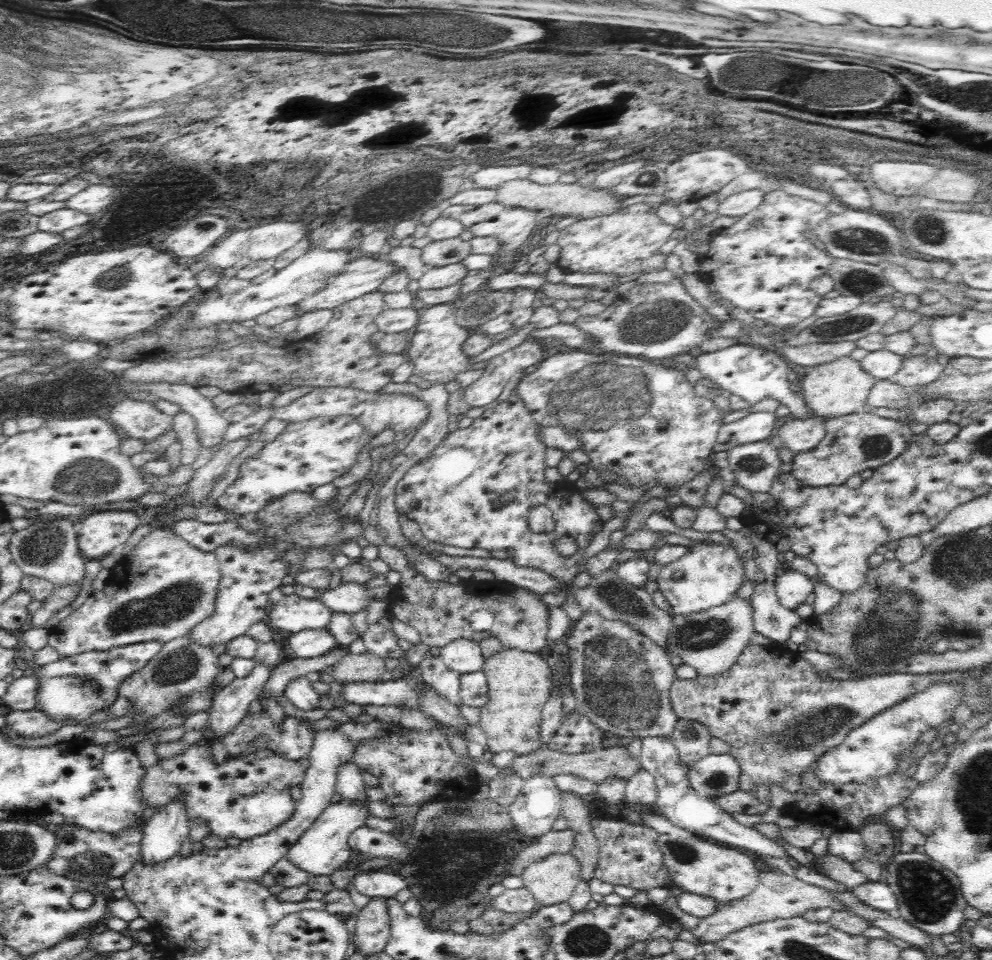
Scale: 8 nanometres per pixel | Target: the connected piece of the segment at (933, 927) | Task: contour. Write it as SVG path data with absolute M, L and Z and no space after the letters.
M922 849L914 852L896 853L885 866L886 875L883 881L890 887L896 897L897 914L912 926L921 931L939 937L942 934L952 934L959 930L964 917L964 908L968 906L967 900L961 891L959 878L951 870L932 860Z

